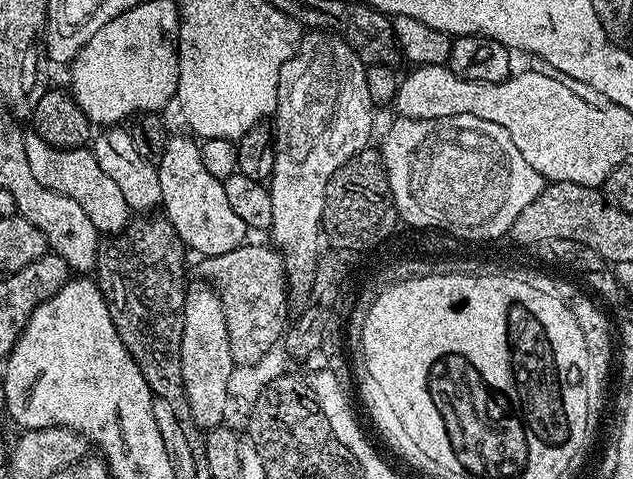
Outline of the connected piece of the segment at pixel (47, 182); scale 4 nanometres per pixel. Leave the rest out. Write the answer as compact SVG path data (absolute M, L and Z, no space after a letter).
M36 133L26 135L24 153L28 153L28 165L32 168L32 177L53 191L64 193L88 213L92 225L106 237L116 235L126 227L132 218L130 206L124 201L112 177L100 169L93 150L86 147L53 147Z

